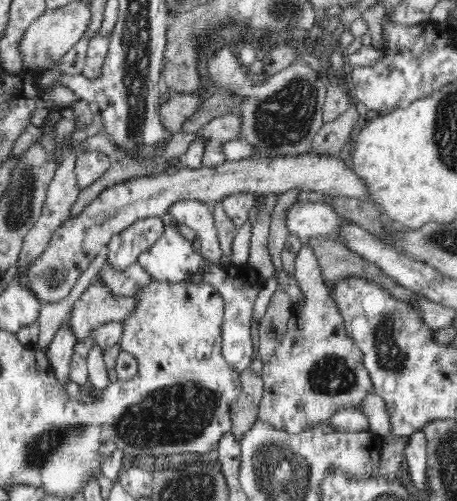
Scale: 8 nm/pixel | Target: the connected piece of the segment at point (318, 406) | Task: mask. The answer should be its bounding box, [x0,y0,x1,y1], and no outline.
[258,241,373,435]

